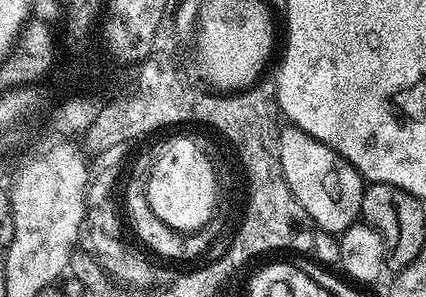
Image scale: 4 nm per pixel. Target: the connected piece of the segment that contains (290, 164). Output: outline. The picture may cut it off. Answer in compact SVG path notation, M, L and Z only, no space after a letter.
M284 126L279 127L279 156L281 173L293 197L297 197L297 205L305 209L318 230L338 237L345 229L360 222L365 180L352 163L345 161L345 157L329 149L329 145L309 137L309 133L301 128Z

